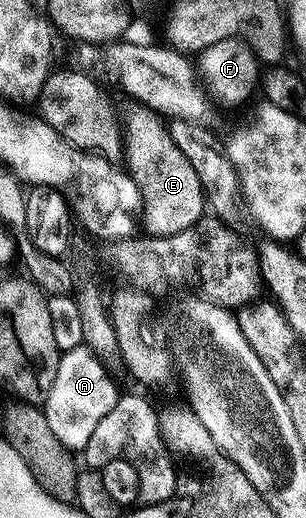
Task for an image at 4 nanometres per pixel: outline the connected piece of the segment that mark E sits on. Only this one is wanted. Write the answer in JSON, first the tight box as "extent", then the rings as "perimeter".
{"extent":[121,101,205,236],"perimeter":[[[136,101],[131,105],[121,115],[123,159],[126,172],[140,190],[142,230],[148,236],[181,233],[205,214],[205,192],[197,177],[197,169],[193,169],[189,157],[177,149],[177,141],[173,141],[168,124],[158,112]]]}

